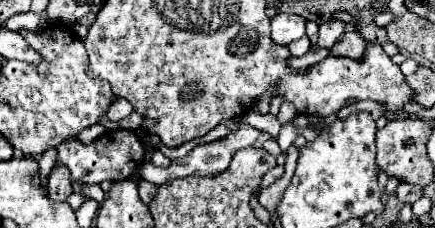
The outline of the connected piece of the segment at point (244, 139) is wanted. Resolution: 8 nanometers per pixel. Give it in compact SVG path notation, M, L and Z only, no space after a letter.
M241 119L241 121L239 121L239 129L237 129L235 133L227 135L223 141L201 143L201 145L197 145L193 151L189 151L185 157L171 161L171 167L167 167L167 169L155 167L153 163L143 163L143 169L139 171L139 175L141 175L143 179L147 179L149 183L155 183L155 185L161 185L161 183L167 181L167 179L179 179L179 177L191 177L191 175L193 175L193 177L215 175L215 173L221 173L221 171L227 169L227 165L231 163L231 157L233 157L235 151L239 151L241 147L251 147L251 145L257 141L259 135L261 135L261 131L257 131L255 127L247 125L247 123Z

